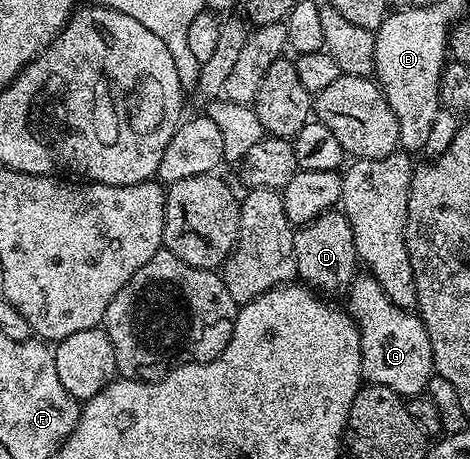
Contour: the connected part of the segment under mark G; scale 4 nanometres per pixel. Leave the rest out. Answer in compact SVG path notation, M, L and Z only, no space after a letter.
M356 276L349 286L350 293L349 312L359 328L361 339L362 380L389 387L389 391L404 399L420 396L435 373L433 351L422 318L412 310L402 309L393 303L373 276Z

